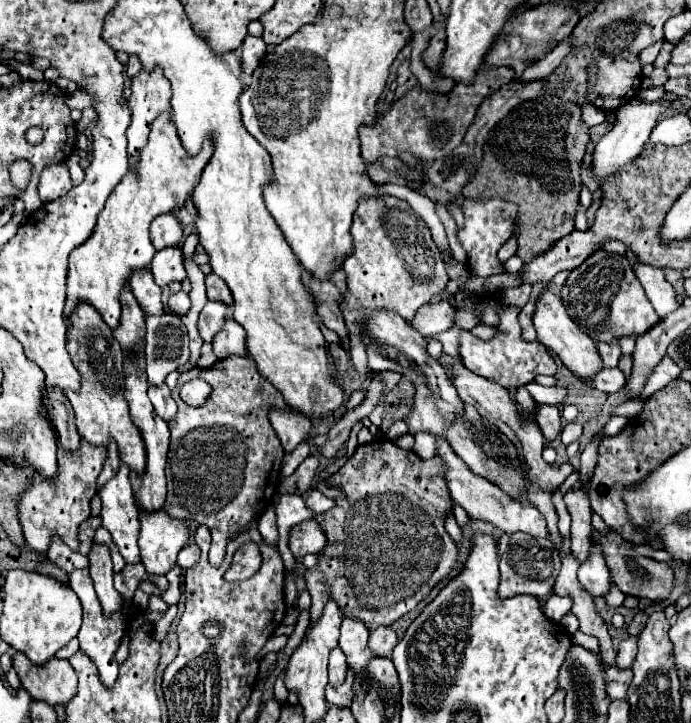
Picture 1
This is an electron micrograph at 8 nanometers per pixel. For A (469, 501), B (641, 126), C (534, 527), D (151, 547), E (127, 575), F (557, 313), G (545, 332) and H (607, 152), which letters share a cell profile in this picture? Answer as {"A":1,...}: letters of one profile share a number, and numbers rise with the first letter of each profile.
{"A":1,"B":2,"C":1,"D":3,"E":4,"F":5,"G":5,"H":2}

